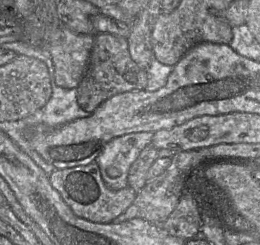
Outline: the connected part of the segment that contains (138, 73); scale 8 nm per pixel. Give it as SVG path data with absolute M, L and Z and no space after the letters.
M97 33L91 51L88 71L77 87L78 104L82 109L93 113L111 97L134 90L144 90L148 84L148 73L132 59L128 39L109 33Z

